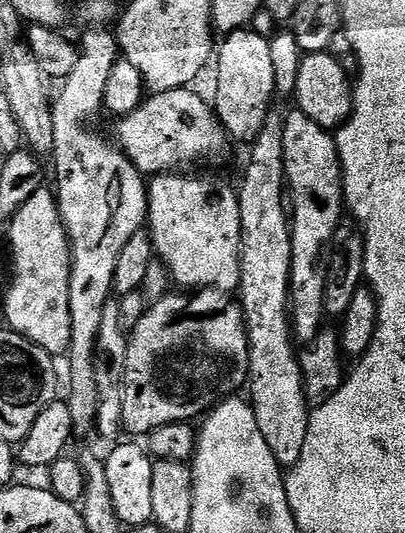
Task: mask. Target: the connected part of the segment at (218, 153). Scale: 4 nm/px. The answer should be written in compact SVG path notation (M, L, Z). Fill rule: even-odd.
M186 87L152 93L139 105L137 111L114 122L114 140L140 173L166 175L182 170L182 165L195 165L198 161L219 161L226 155L229 146L227 132L223 130L208 98L206 101L194 91L194 88Z

